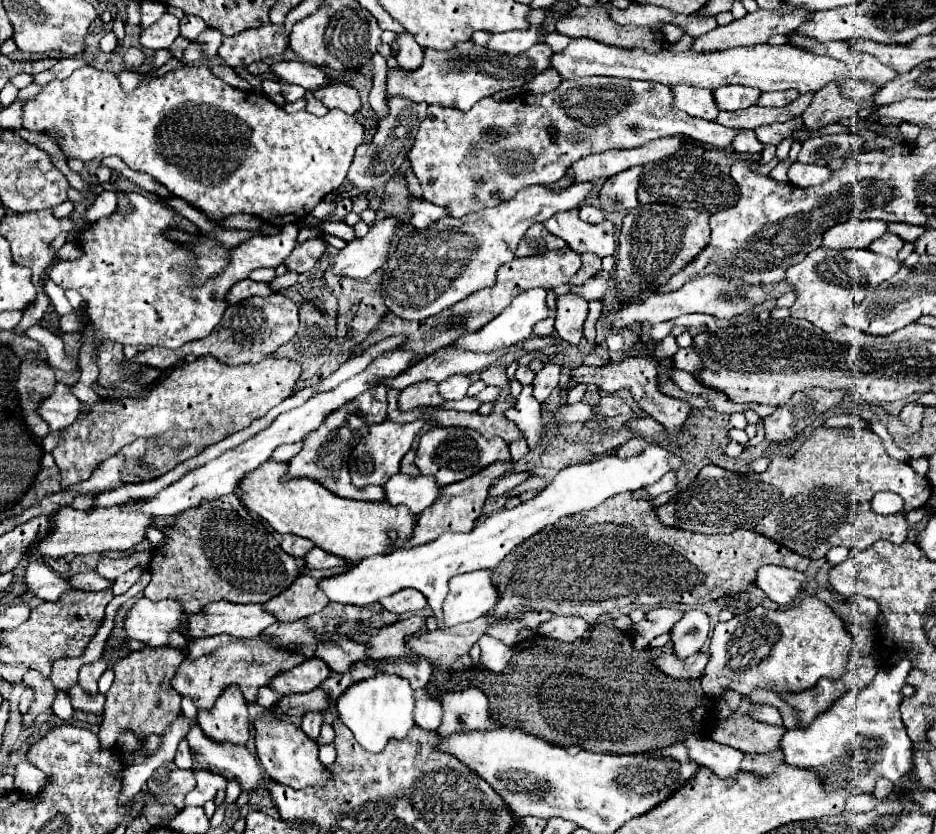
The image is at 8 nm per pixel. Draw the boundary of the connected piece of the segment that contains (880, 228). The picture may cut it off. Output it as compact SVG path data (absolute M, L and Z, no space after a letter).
M850 219L828 229L824 233L822 245L830 249L866 249L874 239L878 239L886 231L888 231L888 223L884 221Z

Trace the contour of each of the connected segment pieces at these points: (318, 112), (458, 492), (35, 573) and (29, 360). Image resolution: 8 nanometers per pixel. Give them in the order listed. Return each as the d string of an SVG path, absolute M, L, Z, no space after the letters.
M306 91L306 101L308 101L308 105L306 105L306 111L308 113L312 113L312 115L316 115L316 117L322 117L322 115L326 115L328 113L328 109L312 95L312 91Z
M508 459L508 463L492 463L492 467L484 467L484 471L480 471L480 475L472 475L460 483L442 487L440 499L436 499L436 503L432 503L432 507L424 509L424 513L418 519L418 527L414 531L414 537L404 547L408 549L414 545L422 545L426 541L434 541L436 537L440 537L442 533L448 533L448 531L468 533L474 527L474 523L478 521L478 517L482 515L484 501L488 497L488 489L496 483L498 477L504 477L506 473L514 473L510 459Z
M42 561L28 563L24 575L24 587L28 591L34 591L34 595L44 601L56 601L64 591L70 589L70 585Z
M30 351L20 365L16 391L18 391L18 397L20 397L24 421L28 423L30 431L36 437L46 437L48 431L50 431L48 423L44 423L44 419L40 419L36 407L48 395L52 395L54 387L56 387L54 369L48 365L48 361L42 361L34 351Z

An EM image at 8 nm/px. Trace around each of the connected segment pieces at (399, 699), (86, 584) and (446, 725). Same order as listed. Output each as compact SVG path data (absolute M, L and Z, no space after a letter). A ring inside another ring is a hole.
M376 675L354 683L336 699L336 711L344 725L350 727L356 741L370 753L382 751L388 739L402 739L414 725L414 699L412 687L408 679L400 679L398 675Z
M92 571L90 573L78 573L78 575L72 575L66 579L72 587L78 587L78 589L84 589L84 591L100 591L102 587L106 589L108 585L112 585L112 581L100 577L100 575L94 575Z
M470 687L464 691L444 691L440 695L442 701L442 725L438 733L442 737L472 731L472 729L498 729L502 727L488 709L488 699L484 691L478 687Z

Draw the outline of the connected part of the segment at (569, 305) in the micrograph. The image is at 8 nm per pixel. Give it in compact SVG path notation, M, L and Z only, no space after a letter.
M562 295L558 297L558 317L556 317L556 333L572 343L578 345L584 337L584 323L588 317L588 301L580 295Z

